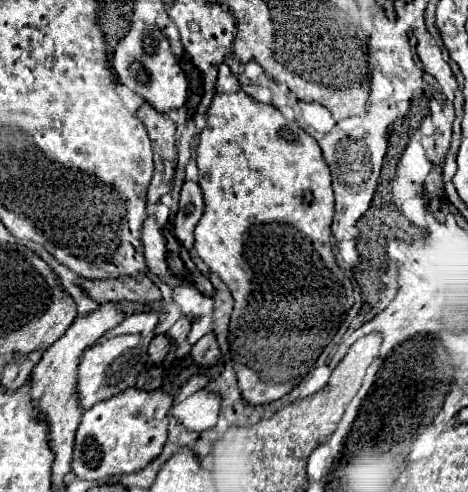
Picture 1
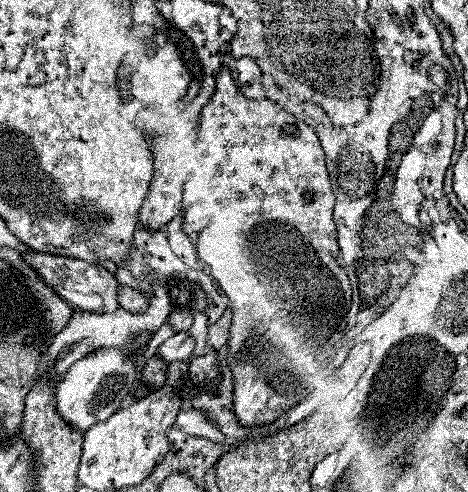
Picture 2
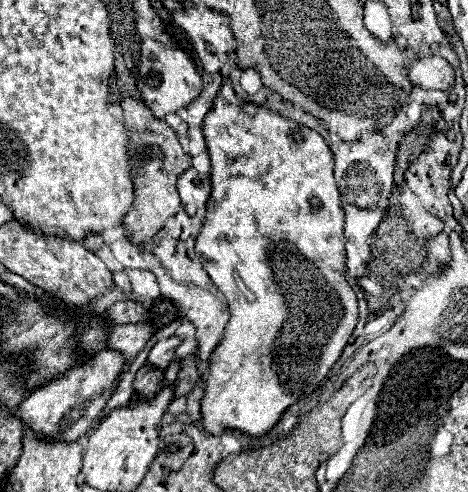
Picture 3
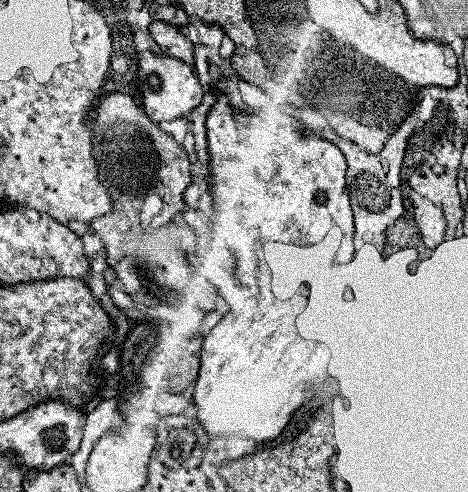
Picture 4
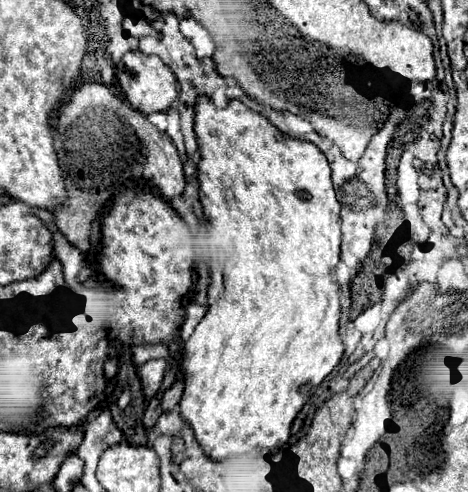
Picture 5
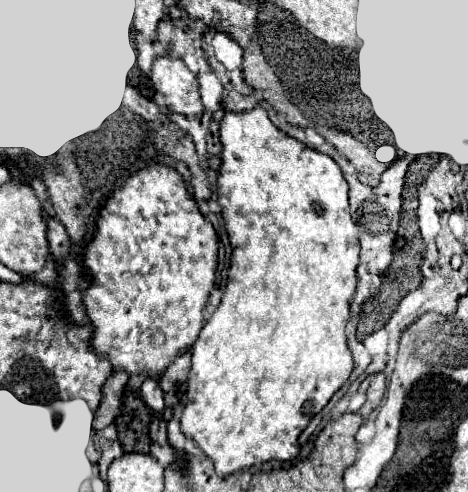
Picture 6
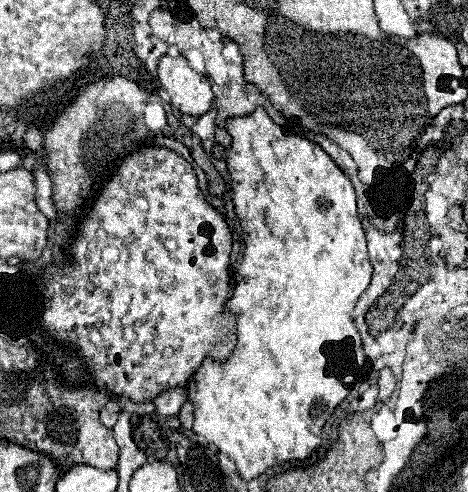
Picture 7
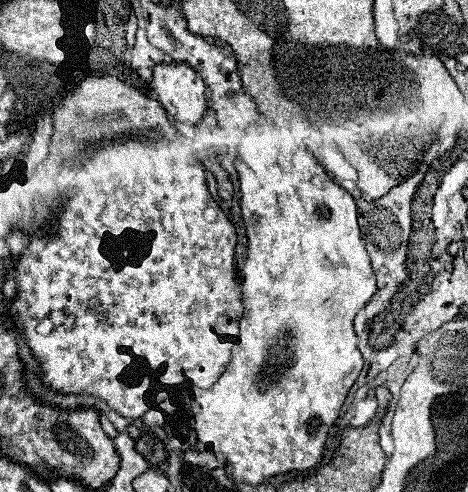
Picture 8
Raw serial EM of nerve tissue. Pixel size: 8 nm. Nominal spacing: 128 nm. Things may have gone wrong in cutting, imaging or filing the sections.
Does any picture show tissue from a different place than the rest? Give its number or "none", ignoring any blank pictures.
none

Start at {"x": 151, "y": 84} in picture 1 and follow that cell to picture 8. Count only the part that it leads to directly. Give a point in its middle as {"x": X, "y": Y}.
{"x": 183, "y": 94}

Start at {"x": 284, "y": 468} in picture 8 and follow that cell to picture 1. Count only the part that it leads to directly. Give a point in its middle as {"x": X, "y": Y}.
{"x": 269, "y": 204}

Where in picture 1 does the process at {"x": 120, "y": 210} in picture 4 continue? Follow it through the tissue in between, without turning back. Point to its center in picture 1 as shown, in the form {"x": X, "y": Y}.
{"x": 162, "y": 130}

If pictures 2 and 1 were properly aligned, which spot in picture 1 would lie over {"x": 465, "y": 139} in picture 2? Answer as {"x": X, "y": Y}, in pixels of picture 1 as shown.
{"x": 467, "y": 145}

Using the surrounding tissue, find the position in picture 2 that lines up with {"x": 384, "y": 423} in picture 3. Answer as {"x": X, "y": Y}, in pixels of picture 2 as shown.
{"x": 380, "y": 418}

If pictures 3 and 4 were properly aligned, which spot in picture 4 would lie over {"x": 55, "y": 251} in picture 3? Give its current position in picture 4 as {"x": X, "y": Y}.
{"x": 52, "y": 257}

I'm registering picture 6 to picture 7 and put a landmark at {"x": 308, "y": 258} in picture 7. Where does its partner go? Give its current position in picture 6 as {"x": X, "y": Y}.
{"x": 302, "y": 265}

